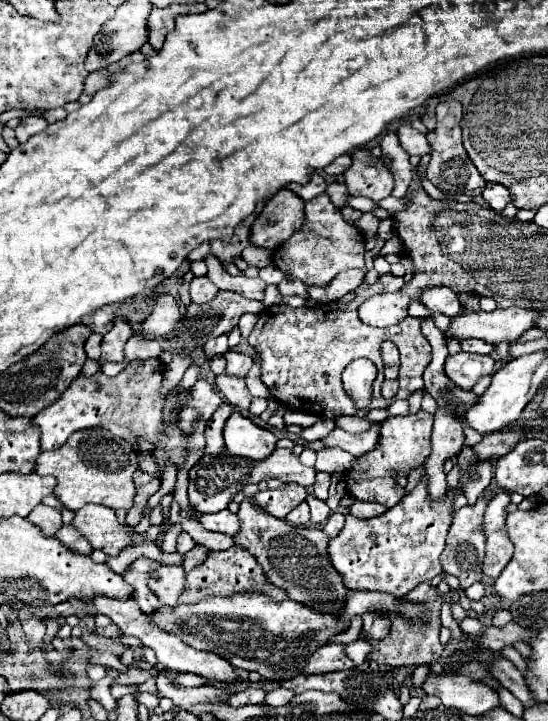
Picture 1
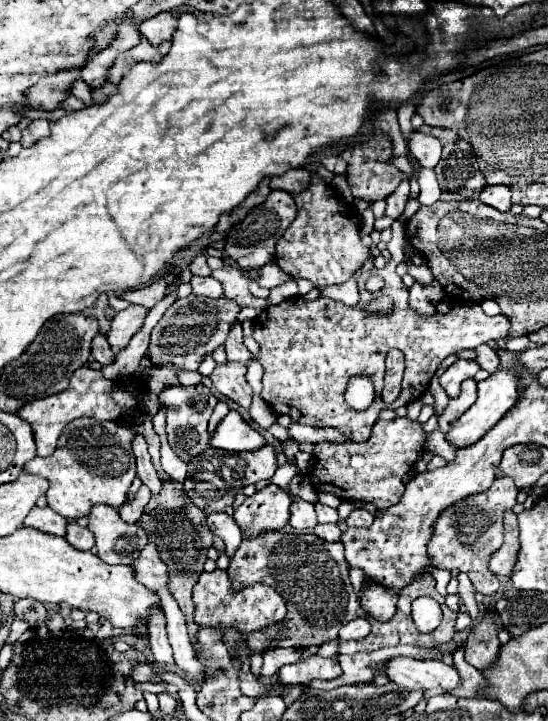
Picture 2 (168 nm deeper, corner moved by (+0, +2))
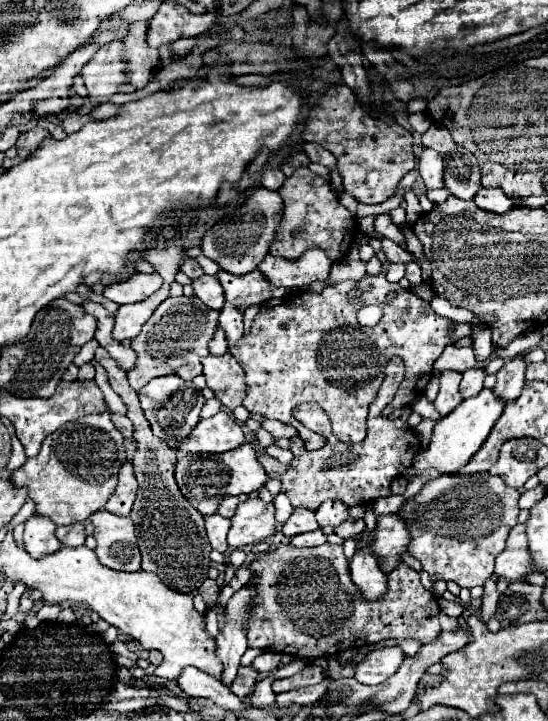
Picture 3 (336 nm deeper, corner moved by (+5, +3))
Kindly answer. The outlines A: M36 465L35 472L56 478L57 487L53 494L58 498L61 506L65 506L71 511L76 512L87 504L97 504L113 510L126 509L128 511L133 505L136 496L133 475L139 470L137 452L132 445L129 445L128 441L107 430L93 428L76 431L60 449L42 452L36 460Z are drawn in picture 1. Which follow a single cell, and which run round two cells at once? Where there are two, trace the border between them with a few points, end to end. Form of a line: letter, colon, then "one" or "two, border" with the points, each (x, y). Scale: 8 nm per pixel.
A: one

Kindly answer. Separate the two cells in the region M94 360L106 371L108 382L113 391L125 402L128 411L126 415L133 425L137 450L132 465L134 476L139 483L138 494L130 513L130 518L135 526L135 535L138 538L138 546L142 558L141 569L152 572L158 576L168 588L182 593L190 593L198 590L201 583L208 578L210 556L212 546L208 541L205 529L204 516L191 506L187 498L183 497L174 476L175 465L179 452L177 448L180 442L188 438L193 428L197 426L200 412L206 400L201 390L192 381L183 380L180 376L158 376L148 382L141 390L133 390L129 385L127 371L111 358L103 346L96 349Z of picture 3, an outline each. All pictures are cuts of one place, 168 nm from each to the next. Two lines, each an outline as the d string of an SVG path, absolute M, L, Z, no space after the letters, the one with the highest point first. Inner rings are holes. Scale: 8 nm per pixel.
M101 345L96 349L94 357L94 360L106 371L108 382L113 391L125 402L128 408L126 415L131 420L136 438L137 450L134 454L132 465L134 476L136 476L139 483L139 489L130 518L135 526L135 535L138 538L138 546L142 558L141 569L154 573L171 590L182 593L198 590L201 583L208 578L207 570L210 568L209 553L212 551L212 546L208 541L204 516L194 506L191 506L187 498L183 497L182 491L179 490L177 485L174 472L179 452L177 450L173 451L170 446L167 446L167 443L153 435L151 425L149 425L149 421L145 418L143 409L140 406L139 393L129 385L127 371L122 370L120 365L111 358L107 350Z
M158 376L138 390L140 406L151 425L153 435L167 443L173 451L177 450L180 442L188 438L197 426L201 409L206 402L201 390L192 381L179 377Z

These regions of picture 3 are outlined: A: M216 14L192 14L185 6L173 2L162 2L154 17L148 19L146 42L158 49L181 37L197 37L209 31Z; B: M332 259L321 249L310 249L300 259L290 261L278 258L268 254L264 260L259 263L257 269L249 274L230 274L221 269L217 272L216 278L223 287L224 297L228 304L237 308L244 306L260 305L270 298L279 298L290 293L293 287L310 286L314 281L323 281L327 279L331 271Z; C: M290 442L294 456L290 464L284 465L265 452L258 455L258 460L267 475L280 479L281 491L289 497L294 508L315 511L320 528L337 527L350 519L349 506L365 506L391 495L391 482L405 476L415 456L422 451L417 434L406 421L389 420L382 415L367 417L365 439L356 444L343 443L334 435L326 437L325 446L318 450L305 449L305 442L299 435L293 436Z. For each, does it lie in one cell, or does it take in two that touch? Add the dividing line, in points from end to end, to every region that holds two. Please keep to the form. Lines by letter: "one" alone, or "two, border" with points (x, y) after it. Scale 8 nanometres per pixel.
A: one
B: two, border (257, 268), (271, 285), (289, 289)
C: two, border (348, 506), (339, 499), (329, 498), (315, 511)

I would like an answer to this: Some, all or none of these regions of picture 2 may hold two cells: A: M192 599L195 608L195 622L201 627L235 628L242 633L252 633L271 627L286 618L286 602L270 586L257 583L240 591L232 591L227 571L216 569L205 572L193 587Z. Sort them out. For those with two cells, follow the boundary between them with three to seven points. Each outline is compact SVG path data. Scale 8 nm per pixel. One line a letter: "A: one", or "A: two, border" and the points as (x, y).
A: one

